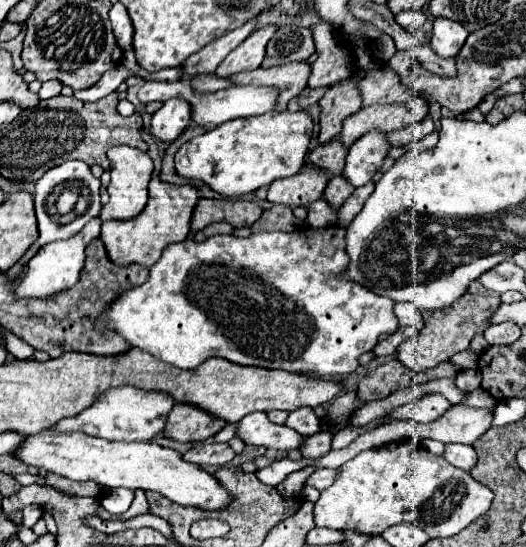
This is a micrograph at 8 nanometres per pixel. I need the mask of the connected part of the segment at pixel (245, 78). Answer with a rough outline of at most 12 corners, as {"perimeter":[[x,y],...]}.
{"perimeter":[[309,62],[255,68],[233,74],[233,86],[277,86],[285,110],[289,98],[303,92],[311,76]]}

